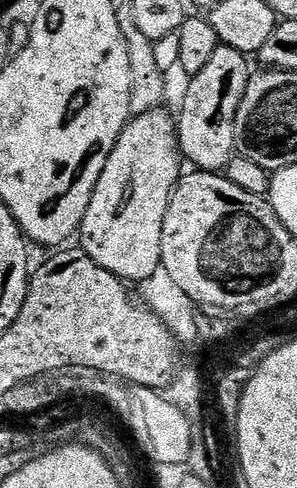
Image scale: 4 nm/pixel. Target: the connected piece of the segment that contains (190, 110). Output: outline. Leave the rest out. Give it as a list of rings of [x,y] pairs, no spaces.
[[[221,44],[218,50],[214,50],[210,62],[206,62],[205,69],[201,70],[197,76],[191,77],[187,81],[188,93],[184,96],[184,101],[180,104],[180,116],[176,120],[176,133],[180,135],[180,155],[185,161],[188,160],[197,169],[219,173],[227,169],[229,162],[232,161],[236,147],[236,119],[238,118],[238,106],[246,94],[248,77],[249,57],[245,53],[234,50],[230,46]]]

